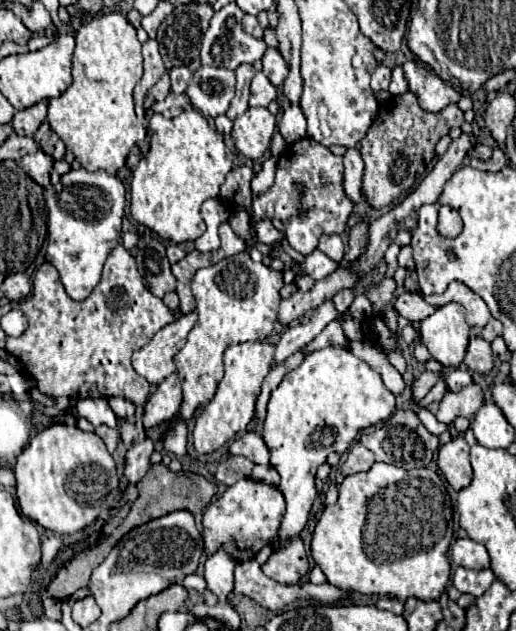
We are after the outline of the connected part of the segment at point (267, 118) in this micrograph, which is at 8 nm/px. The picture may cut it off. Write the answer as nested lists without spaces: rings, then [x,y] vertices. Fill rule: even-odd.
[[[248,108],[234,120],[232,140],[240,154],[258,160],[268,148],[276,128],[276,116],[268,108]]]

